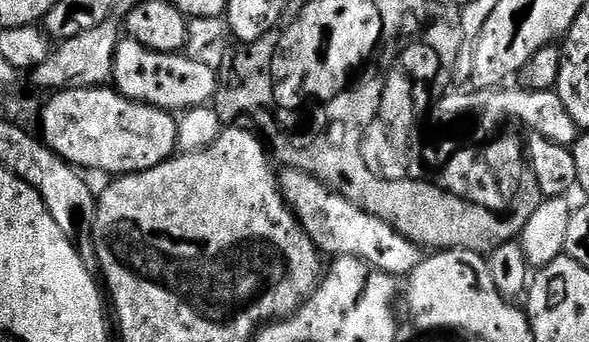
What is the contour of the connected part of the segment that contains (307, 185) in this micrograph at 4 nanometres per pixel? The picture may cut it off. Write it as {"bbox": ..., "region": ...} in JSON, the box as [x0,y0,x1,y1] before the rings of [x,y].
{"bbox":[278,168,423,278],"region":[[[286,168],[279,173],[278,181],[285,202],[291,206],[300,226],[323,255],[330,254],[332,258],[360,258],[372,269],[384,271],[395,278],[407,277],[423,262],[423,249],[408,241],[401,231],[370,216],[341,194],[322,185],[312,175]]]}

